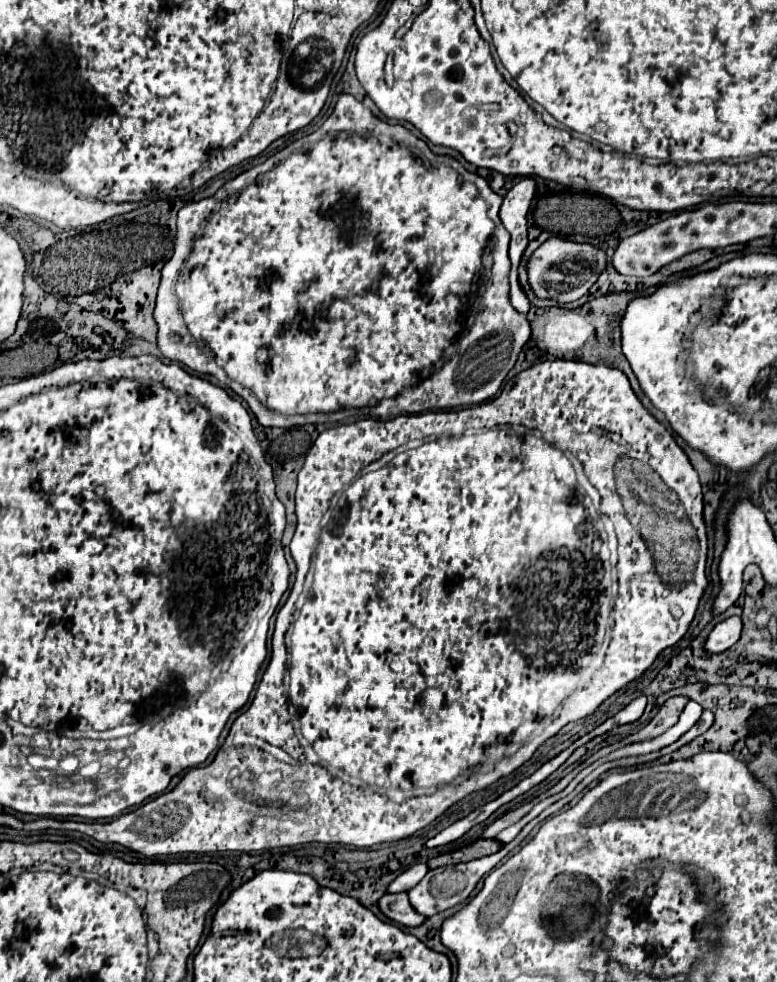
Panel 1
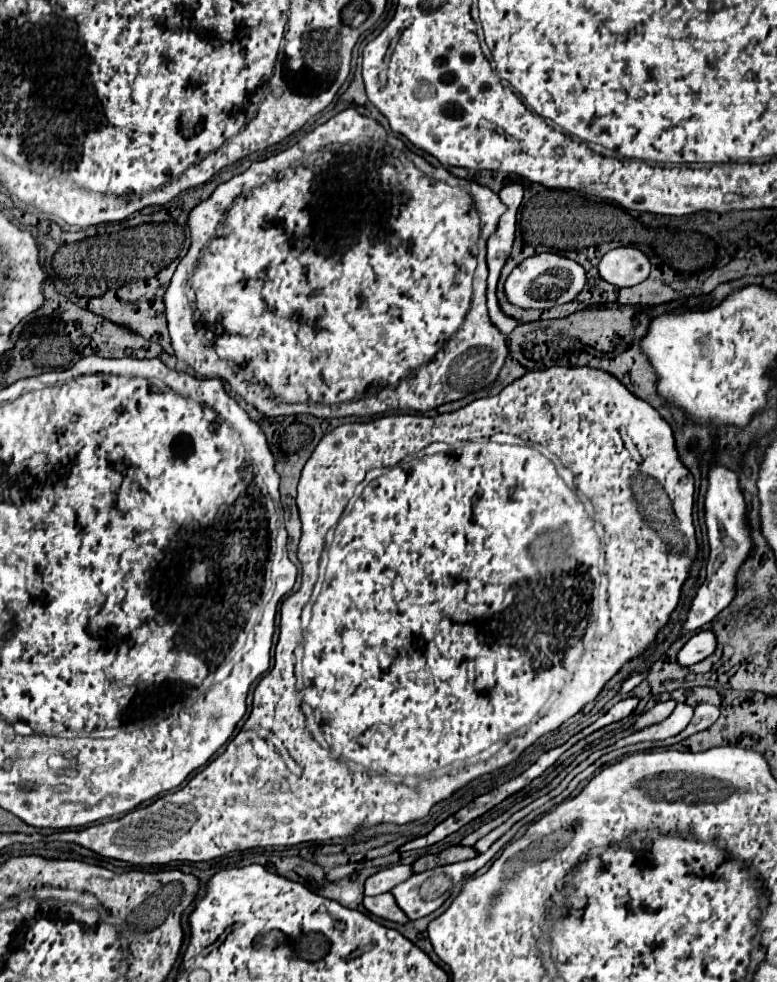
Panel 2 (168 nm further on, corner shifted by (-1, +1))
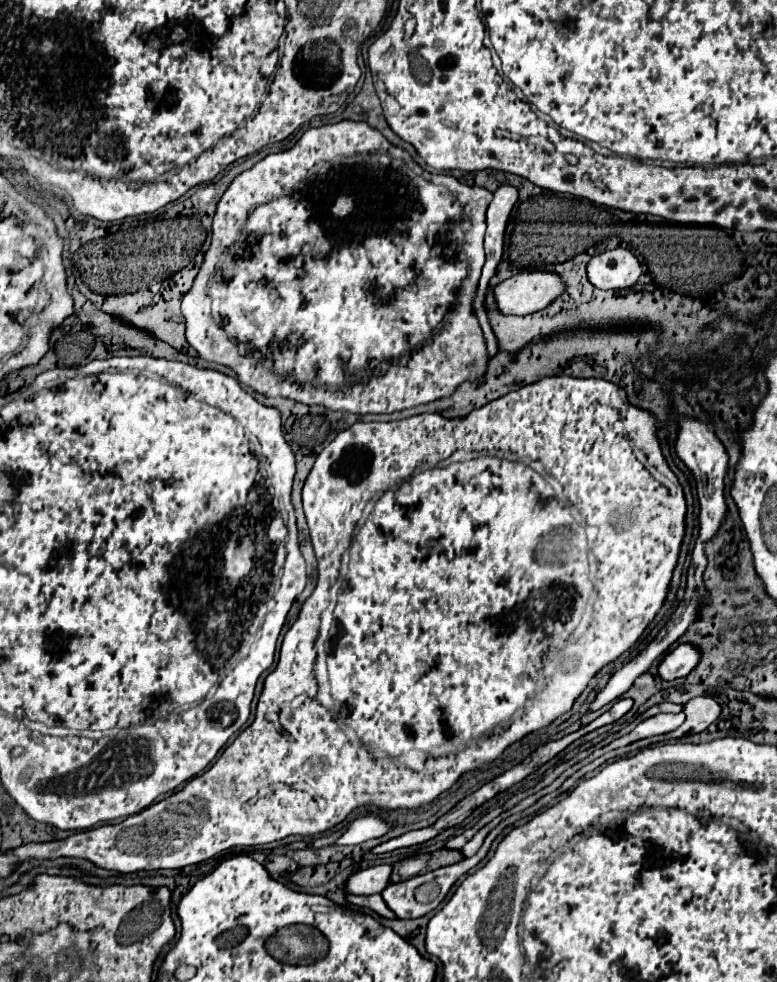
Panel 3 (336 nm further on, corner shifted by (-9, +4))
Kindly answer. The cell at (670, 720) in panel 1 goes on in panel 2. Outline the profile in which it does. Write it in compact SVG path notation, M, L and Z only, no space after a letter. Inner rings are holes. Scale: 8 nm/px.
M676 701L656 703L650 711L642 713L642 715L636 719L636 723L630 727L630 731L640 731L642 727L648 727L648 725L652 725L652 723L660 723L662 719L666 719L666 717L674 711L674 707L676 707Z

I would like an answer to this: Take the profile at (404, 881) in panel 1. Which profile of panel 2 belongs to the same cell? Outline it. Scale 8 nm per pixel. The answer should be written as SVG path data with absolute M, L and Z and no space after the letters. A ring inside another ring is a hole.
M392 865L386 867L374 875L370 875L364 883L364 895L380 895L380 893L388 893L392 887L396 887L398 883L406 881L412 875L410 865Z

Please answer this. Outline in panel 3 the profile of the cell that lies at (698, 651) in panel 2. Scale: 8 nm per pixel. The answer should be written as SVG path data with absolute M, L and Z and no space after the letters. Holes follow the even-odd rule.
M680 644L676 650L666 654L662 664L658 666L658 672L662 680L674 680L688 676L702 660L702 650L694 644Z

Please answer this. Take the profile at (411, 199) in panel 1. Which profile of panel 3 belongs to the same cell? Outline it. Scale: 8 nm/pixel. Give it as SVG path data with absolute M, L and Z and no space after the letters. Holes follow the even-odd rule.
M340 120L340 122L336 122L336 124L324 124L324 126L318 126L318 128L310 128L310 130L306 130L306 132L304 132L304 136L302 136L302 138L300 138L300 140L298 140L298 142L296 142L296 146L294 146L294 148L290 148L290 150L284 150L284 152L276 152L276 154L268 154L268 156L266 156L266 158L264 158L264 160L260 160L260 162L258 162L258 164L254 164L254 166L252 166L252 168L250 168L250 170L246 170L246 172L242 172L242 174L240 174L240 176L236 176L236 178L234 178L234 182L232 182L232 184L230 184L230 188L228 188L228 190L226 190L226 192L224 192L224 196L222 196L222 198L220 198L220 202L218 202L218 204L216 204L216 214L214 214L214 218L212 218L212 244L210 244L210 248L208 248L208 252L206 252L206 254L204 254L204 262L202 262L202 266L200 266L200 272L198 272L198 274L196 274L196 278L194 278L194 284L192 284L192 288L190 288L190 290L188 290L188 292L186 292L186 294L184 294L184 298L182 298L182 316L184 316L184 320L186 320L186 340L188 340L188 344L190 344L190 346L192 346L192 348L194 348L194 350L196 350L196 352L198 352L198 356L200 356L200 358L202 358L202 360L206 360L206 362L216 362L216 364L222 364L222 366L228 366L228 368L232 368L232 370L234 370L234 372L236 372L236 376L237 376L237 379L238 379L238 381L239 381L239 382L240 382L240 383L241 383L241 385L242 385L242 386L247 386L247 387L248 387L248 388L252 388L252 390L254 390L254 392L258 392L258 394L264 394L264 396L284 396L284 398L286 398L286 399L290 399L290 400L294 400L294 401L297 401L297 402L301 402L301 403L304 403L304 404L306 404L306 405L308 405L308 406L312 406L312 405L323 405L323 406L325 406L325 407L326 407L326 408L330 408L330 410L344 410L344 412L354 412L354 414L358 414L358 415L365 415L365 414L384 414L384 412L396 412L396 410L404 410L404 408L412 408L412 406L416 406L416 404L428 404L428 402L434 402L434 400L440 400L440 398L446 398L446 396L452 396L452 394L454 394L454 392L456 392L456 388L458 388L458 386L460 386L460 384L464 384L464 382L476 382L476 380L480 380L480 378L482 378L482 376L484 376L484 374L486 374L486 368L488 368L488 360L490 360L490 358L488 358L488 350L486 350L486 340L484 340L484 334L482 334L482 328L480 328L480 324L478 324L478 318L476 318L476 312L474 312L474 308L472 308L472 304L474 304L474 296L476 296L476 290L478 290L478 280L480 280L480 274L482 274L482 266L484 266L484 262L486 262L486 256L484 256L484 232L486 232L486 210L488 210L488 204L490 204L490 202L492 202L492 192L488 192L488 190L486 190L486 188L480 188L480 186L466 186L466 184L462 184L462 182L458 182L458 180L456 180L456 178L454 178L454 176L450 176L450 174L446 174L446 182L444 182L444 186L436 186L436 184L432 184L432 182L430 182L430 180L426 180L426 178L422 178L422 176L420 176L420 174L416 174L416 170L414 170L414 168L416 168L416 164L414 164L414 160L412 160L412 156L410 156L410 154L408 154L408 152L406 152L406 150L404 150L404 148L402 148L402 162L400 162L400 160L396 160L396 158L394 158L394 156L392 156L392 154L390 154L390 152L374 152L374 150L390 150L390 148L392 148L392 146L390 146L390 142L388 142L388 140L386 140L386 138L384 138L384 134L382 134L382 132L380 132L380 130L376 130L376 128L374 128L374 126L370 126L370 124L368 124L368 122L356 122L356 120ZM304 172L308 172L308 174L306 174L306 186L304 186L304 188L302 188L302 190L300 190L300 194L302 194L302 196L301 196L301 195L300 195L300 194L296 194L296 192L292 192L292 188L296 188L296 184L300 184L300 180L304 180ZM456 296L458 296L458 308L456 308L456 310L454 310L454 314L452 314L452 316L450 316L450 320L448 320L448 324L446 324L446 326L444 326L444 328L442 328L442 330L440 330L440 326L442 326L442 324L444 324L444 322L446 322L446 316L448 316L448 312L450 312L450 310L452 310L452 308L454 308L454 304L456 304Z

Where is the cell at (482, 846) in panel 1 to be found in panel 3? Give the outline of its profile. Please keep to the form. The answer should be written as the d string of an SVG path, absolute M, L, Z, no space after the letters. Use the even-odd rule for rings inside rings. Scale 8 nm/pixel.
M442 848L442 850L436 850L432 854L432 860L428 862L428 870L434 870L434 868L440 868L440 866L448 866L448 864L456 864L458 860L462 860L464 854L460 850L448 850L448 848Z

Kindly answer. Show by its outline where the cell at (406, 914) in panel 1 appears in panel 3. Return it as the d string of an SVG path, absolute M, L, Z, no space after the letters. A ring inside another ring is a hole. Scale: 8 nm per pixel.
M372 894L372 896L352 896L348 898L350 904L356 904L356 906L364 906L364 908L370 908L374 910L376 914L384 916L384 918L396 918L396 914L386 906L384 898L380 894Z

